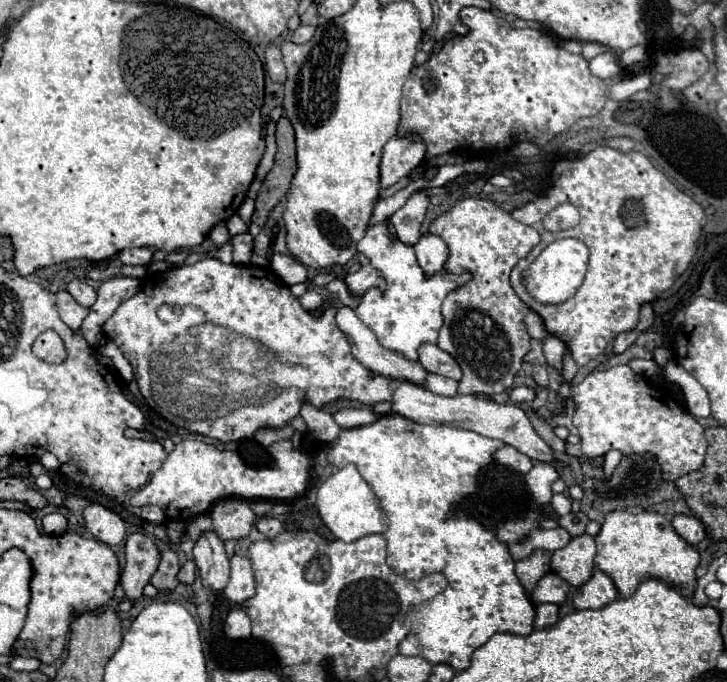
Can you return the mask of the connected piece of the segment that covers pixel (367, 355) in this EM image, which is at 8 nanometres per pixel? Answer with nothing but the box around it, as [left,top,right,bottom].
[336,307,426,387]

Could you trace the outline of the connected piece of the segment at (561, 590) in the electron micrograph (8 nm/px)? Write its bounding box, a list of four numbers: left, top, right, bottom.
[532,575,570,605]

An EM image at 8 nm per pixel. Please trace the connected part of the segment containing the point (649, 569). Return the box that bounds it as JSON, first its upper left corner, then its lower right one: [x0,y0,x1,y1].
[596,511,700,597]

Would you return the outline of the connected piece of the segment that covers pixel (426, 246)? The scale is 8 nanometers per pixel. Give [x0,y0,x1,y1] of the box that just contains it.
[414,233,448,277]

